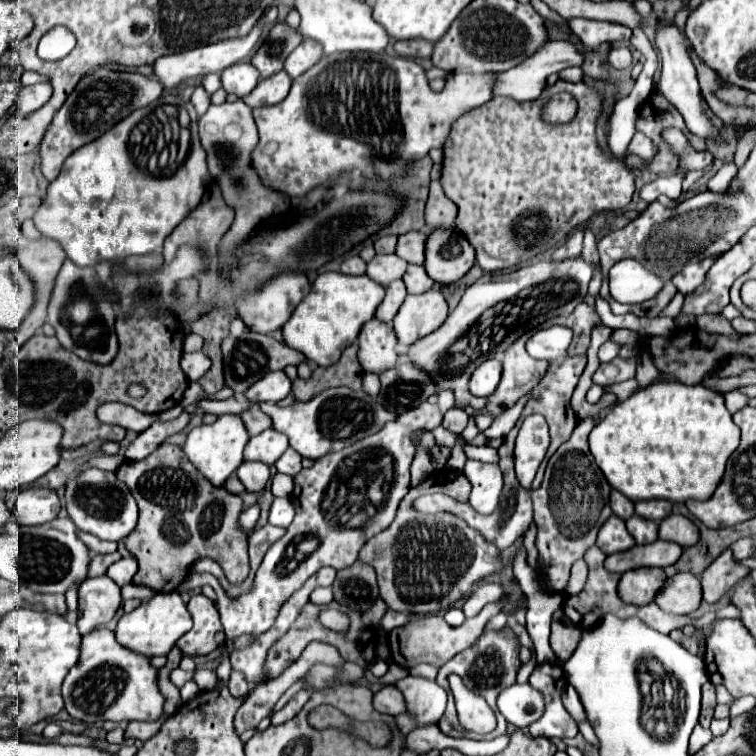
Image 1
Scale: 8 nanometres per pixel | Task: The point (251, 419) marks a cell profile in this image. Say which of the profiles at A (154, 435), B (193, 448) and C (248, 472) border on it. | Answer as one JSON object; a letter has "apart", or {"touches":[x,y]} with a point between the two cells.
{"A":"apart","B":{"touches":[244,424]},"C":"apart"}

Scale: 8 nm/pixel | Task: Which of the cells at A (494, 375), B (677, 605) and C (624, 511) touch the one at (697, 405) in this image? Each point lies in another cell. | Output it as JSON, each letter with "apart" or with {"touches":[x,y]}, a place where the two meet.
{"A":"apart","B":"apart","C":{"touches":[623,494]}}

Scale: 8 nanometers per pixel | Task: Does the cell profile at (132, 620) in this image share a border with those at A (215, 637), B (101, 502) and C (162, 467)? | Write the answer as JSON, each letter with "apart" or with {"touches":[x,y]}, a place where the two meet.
{"A":{"touches":[191,626]},"B":"apart","C":{"touches":[165,592]}}

